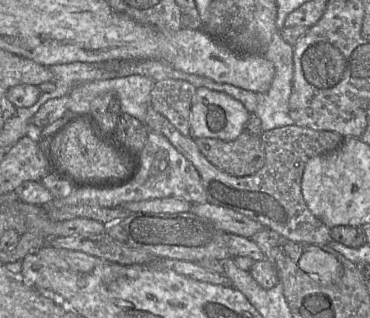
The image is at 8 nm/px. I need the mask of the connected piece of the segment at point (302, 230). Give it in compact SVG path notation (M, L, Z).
M152 106L148 107L145 125L150 132L165 136L194 165L201 177L207 203L253 219L292 242L328 245L333 241L330 228L308 209L302 196L301 180L308 160L335 150L342 144L345 138L340 134L294 124L262 132L260 140L265 153L263 167L250 176L236 177L210 163L197 147L194 138L182 135Z

